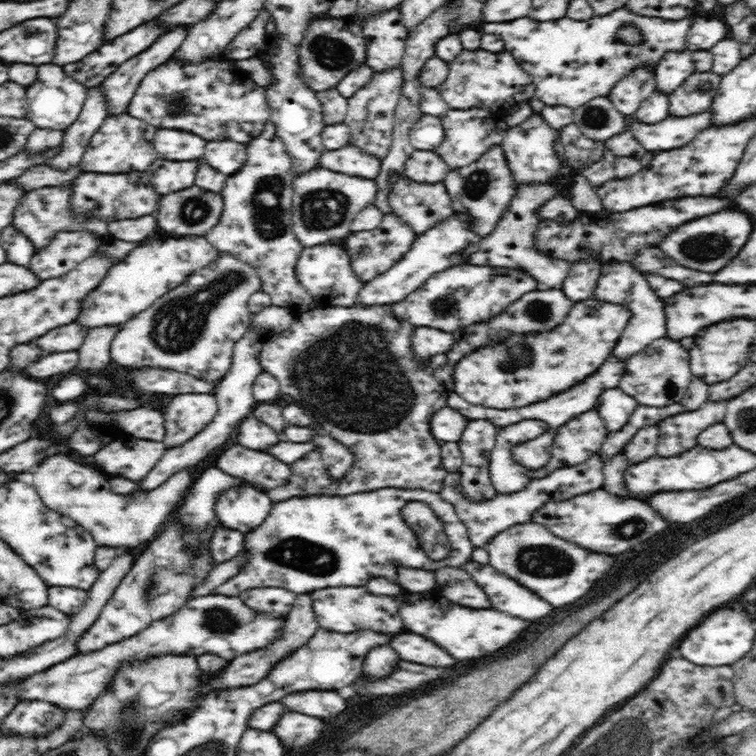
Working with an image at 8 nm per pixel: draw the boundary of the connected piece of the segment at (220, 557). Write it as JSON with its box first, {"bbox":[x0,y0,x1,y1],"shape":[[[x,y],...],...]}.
{"bbox":[209,525,245,565],"shape":[[[218,525],[209,540],[209,551],[213,562],[217,565],[232,560],[238,553],[243,552],[244,537],[245,533],[239,530]]]}

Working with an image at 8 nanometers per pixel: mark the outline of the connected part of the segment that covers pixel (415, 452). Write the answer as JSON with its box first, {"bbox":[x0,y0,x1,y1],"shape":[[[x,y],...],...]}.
{"bbox":[260,304,446,496],"shape":[[[355,304],[351,307],[337,307],[317,306],[315,309],[309,310],[304,314],[298,314],[295,317],[295,321],[284,330],[280,332],[280,335],[266,338],[264,346],[262,346],[262,352],[260,352],[260,366],[264,368],[264,372],[274,376],[280,383],[280,388],[284,394],[292,396],[294,402],[304,408],[306,412],[310,412],[314,416],[314,420],[322,426],[324,432],[328,432],[330,436],[336,436],[336,440],[346,444],[346,447],[354,453],[354,464],[350,468],[351,472],[345,475],[345,478],[335,484],[334,493],[332,495],[346,496],[354,493],[370,492],[378,490],[379,488],[426,488],[430,492],[439,493],[442,490],[442,484],[446,478],[446,470],[442,468],[442,462],[440,462],[440,446],[438,442],[432,438],[430,434],[430,418],[434,416],[436,410],[444,408],[446,406],[446,388],[444,384],[438,380],[438,377],[434,376],[434,370],[440,368],[442,364],[446,364],[446,354],[440,354],[438,358],[432,358],[428,370],[420,370],[414,362],[416,362],[414,353],[412,353],[412,332],[414,326],[405,320],[398,320],[393,315],[392,304],[386,304],[386,306],[360,306]]]}

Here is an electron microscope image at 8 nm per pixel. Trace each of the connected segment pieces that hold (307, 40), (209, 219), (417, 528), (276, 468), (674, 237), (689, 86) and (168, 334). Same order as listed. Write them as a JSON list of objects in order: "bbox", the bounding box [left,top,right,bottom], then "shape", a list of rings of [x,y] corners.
[{"bbox":[298,16,366,92],"shape":[[[326,16],[316,19],[304,32],[304,40],[298,44],[300,77],[316,92],[335,88],[348,72],[356,70],[360,64],[365,64],[366,46],[366,37],[362,35],[362,29],[355,24],[352,16],[345,18]]]},{"bbox":[158,188,222,236],"shape":[[[202,188],[178,190],[166,194],[158,204],[158,226],[170,236],[202,236],[218,222],[222,212],[222,196]]]},{"bbox":[400,501,450,560],"shape":[[[418,501],[409,502],[404,505],[400,514],[404,518],[403,522],[414,532],[421,549],[432,560],[442,560],[450,556],[448,535],[440,517],[436,516],[430,505]]]},{"bbox":[216,446,292,490],"shape":[[[232,446],[218,460],[216,466],[230,476],[236,476],[244,482],[256,484],[258,488],[270,490],[286,484],[292,474],[290,466],[278,462],[274,456],[258,450],[248,450],[244,446]]]},{"bbox":[660,206,752,272],"shape":[[[730,206],[730,210],[722,209],[712,216],[704,216],[698,220],[690,220],[690,224],[682,224],[682,228],[676,228],[670,236],[666,236],[666,240],[660,244],[660,250],[664,250],[670,258],[674,258],[680,266],[699,270],[700,272],[718,272],[720,268],[724,268],[732,258],[738,256],[738,252],[742,250],[742,246],[746,244],[750,232],[752,232],[752,219],[748,214],[738,210],[732,210],[734,206]]]},{"bbox":[670,72,721,116],"shape":[[[712,72],[692,74],[682,88],[676,88],[670,98],[670,116],[692,116],[711,108],[721,76]]]},{"bbox":[112,252,262,384],"shape":[[[222,252],[220,258],[192,272],[178,288],[170,289],[150,308],[130,318],[112,342],[112,362],[126,368],[170,368],[216,384],[230,370],[235,345],[251,324],[247,303],[258,290],[262,290],[262,279],[256,268]]]}]

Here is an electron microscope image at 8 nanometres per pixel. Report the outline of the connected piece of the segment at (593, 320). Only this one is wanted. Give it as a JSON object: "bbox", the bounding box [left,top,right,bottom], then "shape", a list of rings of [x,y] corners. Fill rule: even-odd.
{"bbox":[454,300,632,408],"shape":[[[600,300],[578,302],[572,306],[562,324],[550,332],[506,336],[494,346],[480,348],[464,356],[454,366],[454,390],[470,404],[480,404],[486,408],[520,408],[546,400],[596,372],[596,368],[610,356],[610,350],[614,350],[630,318],[632,312],[620,304]],[[524,358],[530,358],[532,362],[532,380],[518,376],[526,374],[518,372],[522,370],[518,366],[524,364]],[[510,376],[516,376],[516,380]]]}

